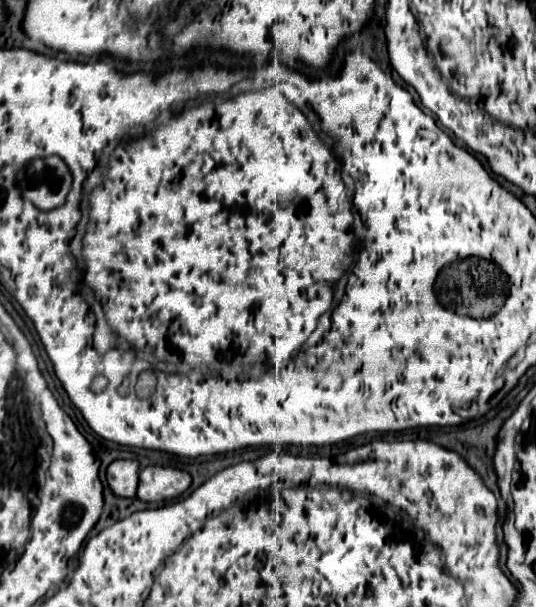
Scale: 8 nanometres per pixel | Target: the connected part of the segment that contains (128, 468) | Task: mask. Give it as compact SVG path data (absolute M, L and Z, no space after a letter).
M120 459L110 463L106 469L106 479L114 495L118 497L136 497L138 489L140 463L136 459Z

